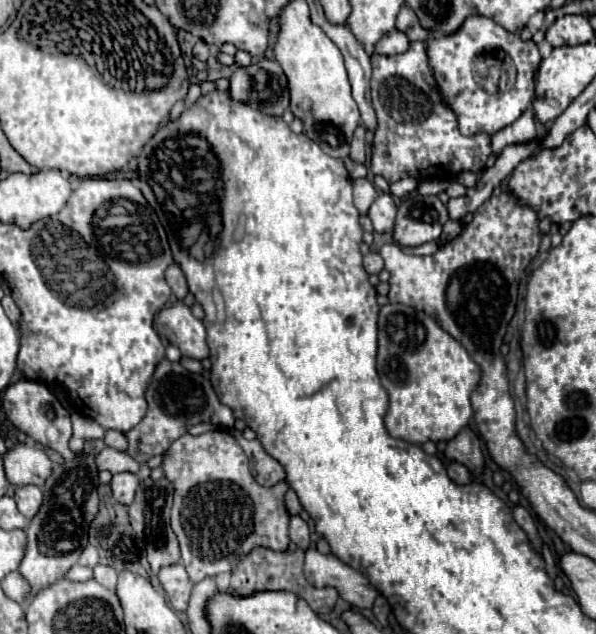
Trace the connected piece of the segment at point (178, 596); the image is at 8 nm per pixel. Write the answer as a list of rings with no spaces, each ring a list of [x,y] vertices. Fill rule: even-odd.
[[[177,563],[177,565],[171,565],[167,569],[161,569],[157,577],[159,577],[165,593],[169,595],[169,603],[173,605],[173,609],[185,611],[193,583],[187,577],[187,571],[183,569],[183,565]]]

